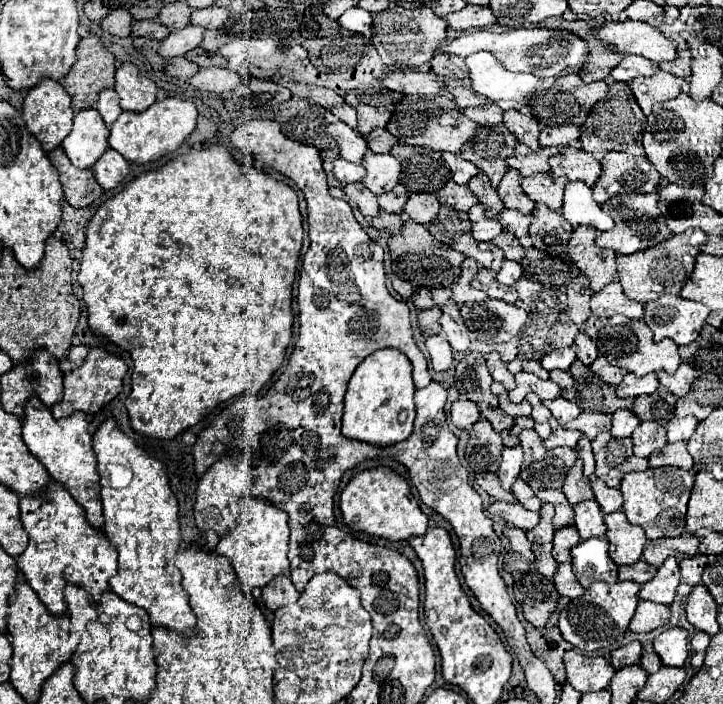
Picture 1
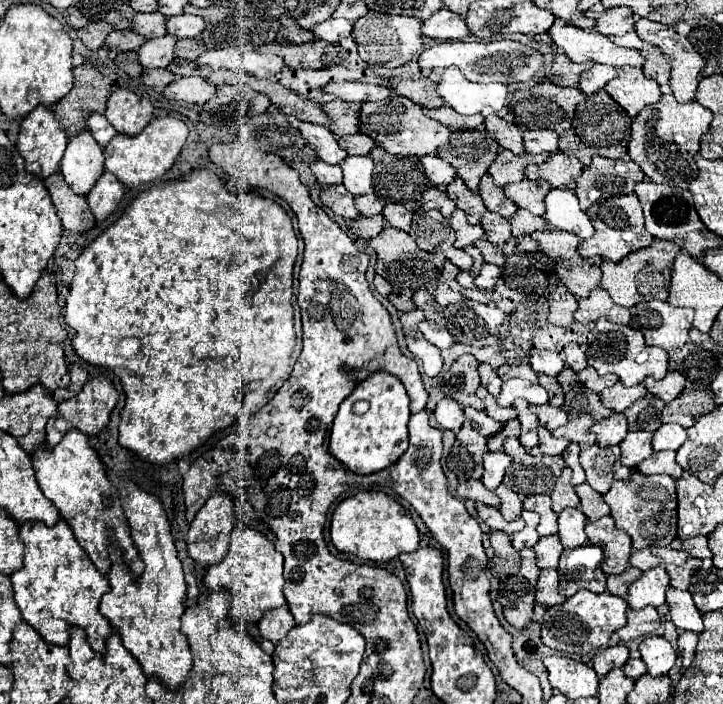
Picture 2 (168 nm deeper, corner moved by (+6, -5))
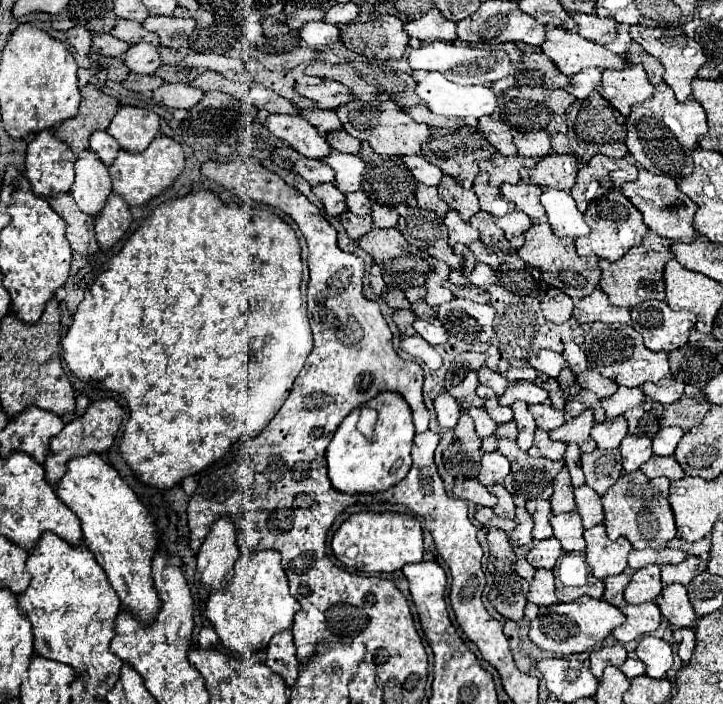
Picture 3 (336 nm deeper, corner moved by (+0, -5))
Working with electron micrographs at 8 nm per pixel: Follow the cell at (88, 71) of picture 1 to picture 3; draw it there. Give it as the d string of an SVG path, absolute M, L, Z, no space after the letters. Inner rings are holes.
M86 84L82 88L82 102L78 116L74 116L72 120L64 120L56 128L56 136L64 144L68 144L68 148L74 150L74 154L88 150L92 132L106 130L118 108L120 104L116 98L100 92L92 84Z

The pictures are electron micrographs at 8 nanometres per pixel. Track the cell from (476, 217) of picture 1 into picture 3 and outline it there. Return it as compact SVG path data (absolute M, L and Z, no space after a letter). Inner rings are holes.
M448 210L446 216L442 218L442 222L444 222L446 228L448 228L448 244L450 244L450 246L454 246L454 244L458 244L458 242L470 244L470 242L478 240L478 230L474 230L468 222L464 222L464 220L456 214L456 210Z

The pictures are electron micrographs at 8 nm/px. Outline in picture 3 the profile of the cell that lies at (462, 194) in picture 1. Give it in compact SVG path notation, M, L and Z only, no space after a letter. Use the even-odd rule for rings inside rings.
M418 184L418 186L416 186L416 200L418 200L418 206L420 206L420 208L432 210L432 212L436 212L440 218L448 212L448 204L440 200L436 188Z

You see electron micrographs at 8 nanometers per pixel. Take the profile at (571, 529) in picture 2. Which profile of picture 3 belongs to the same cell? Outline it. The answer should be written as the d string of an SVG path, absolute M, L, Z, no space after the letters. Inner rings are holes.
M576 512L552 516L550 526L554 530L554 538L560 540L564 552L582 552L586 548L586 542L582 536L584 534L582 520Z

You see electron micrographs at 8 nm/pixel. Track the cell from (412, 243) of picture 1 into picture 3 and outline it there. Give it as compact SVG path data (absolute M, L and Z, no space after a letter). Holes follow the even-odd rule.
M396 228L370 230L368 234L364 234L358 240L358 246L374 258L374 262L382 268L382 278L384 278L386 286L392 286L392 288L408 290L412 286L424 286L424 282L426 282L426 278L428 278L428 274L432 272L432 266L434 266L434 260L430 258L430 254L408 244Z

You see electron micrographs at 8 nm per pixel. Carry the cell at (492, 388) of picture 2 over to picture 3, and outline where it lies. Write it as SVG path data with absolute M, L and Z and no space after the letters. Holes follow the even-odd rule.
M482 366L478 370L478 382L484 384L484 386L490 386L496 392L496 396L502 396L504 390L508 388L508 380L502 378L500 372L494 372L494 370L486 368L486 366Z

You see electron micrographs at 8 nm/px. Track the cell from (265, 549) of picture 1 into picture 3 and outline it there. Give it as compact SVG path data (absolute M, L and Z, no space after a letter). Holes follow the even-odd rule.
M264 550L252 558L240 558L234 570L236 574L228 588L210 594L206 618L218 632L222 648L228 652L250 654L254 650L266 650L274 634L292 628L294 614L300 610L300 604L288 590L288 580L276 550Z

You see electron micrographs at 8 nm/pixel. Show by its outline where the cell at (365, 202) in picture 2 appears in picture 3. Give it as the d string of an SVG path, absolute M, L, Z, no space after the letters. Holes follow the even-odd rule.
M358 190L358 192L348 192L346 194L346 206L350 212L354 212L356 216L368 216L368 212L372 210L372 204L368 200L368 196Z

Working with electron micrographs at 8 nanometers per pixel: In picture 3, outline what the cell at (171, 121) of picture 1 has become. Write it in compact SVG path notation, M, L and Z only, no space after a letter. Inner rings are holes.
M158 136L156 142L152 142L144 152L132 154L126 150L118 152L118 158L110 166L110 178L114 182L114 192L132 208L132 206L144 206L152 198L166 192L172 182L180 176L184 170L184 152L178 142L166 136Z

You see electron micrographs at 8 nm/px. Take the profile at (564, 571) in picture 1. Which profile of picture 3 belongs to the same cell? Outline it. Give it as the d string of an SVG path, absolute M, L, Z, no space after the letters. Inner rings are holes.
M536 570L526 600L536 606L550 606L558 602L554 594L554 572L552 570Z

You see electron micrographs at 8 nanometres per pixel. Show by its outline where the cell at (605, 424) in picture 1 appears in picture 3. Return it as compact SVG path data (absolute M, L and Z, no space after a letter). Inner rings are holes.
M584 410L580 416L570 418L568 422L564 422L562 426L558 426L556 430L548 432L548 436L552 440L558 442L576 442L580 446L582 452L592 452L596 448L596 442L590 438L590 428L594 426L594 418L592 418L592 410Z

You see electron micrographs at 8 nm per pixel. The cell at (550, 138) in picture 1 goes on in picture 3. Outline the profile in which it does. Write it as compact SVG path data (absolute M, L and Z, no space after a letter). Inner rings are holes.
M536 130L536 132L514 132L514 142L518 148L518 156L528 156L528 158L542 158L552 152L550 148L550 138L546 130Z

